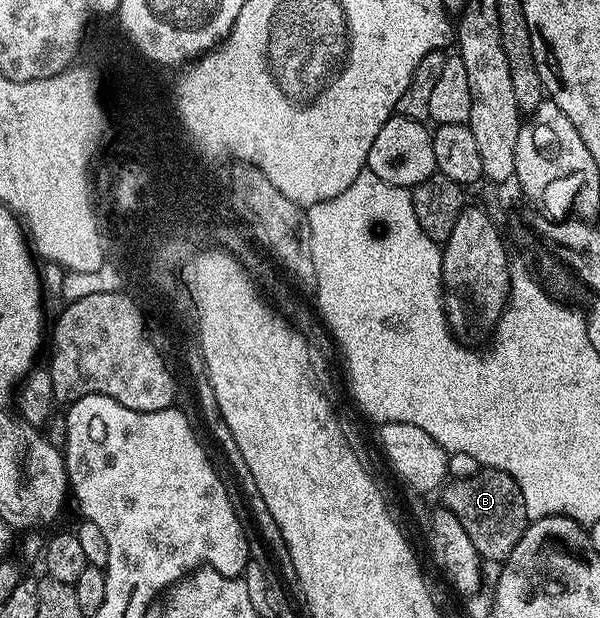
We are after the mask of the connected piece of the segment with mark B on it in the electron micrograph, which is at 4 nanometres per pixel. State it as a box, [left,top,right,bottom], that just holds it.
[442,470,529,562]

